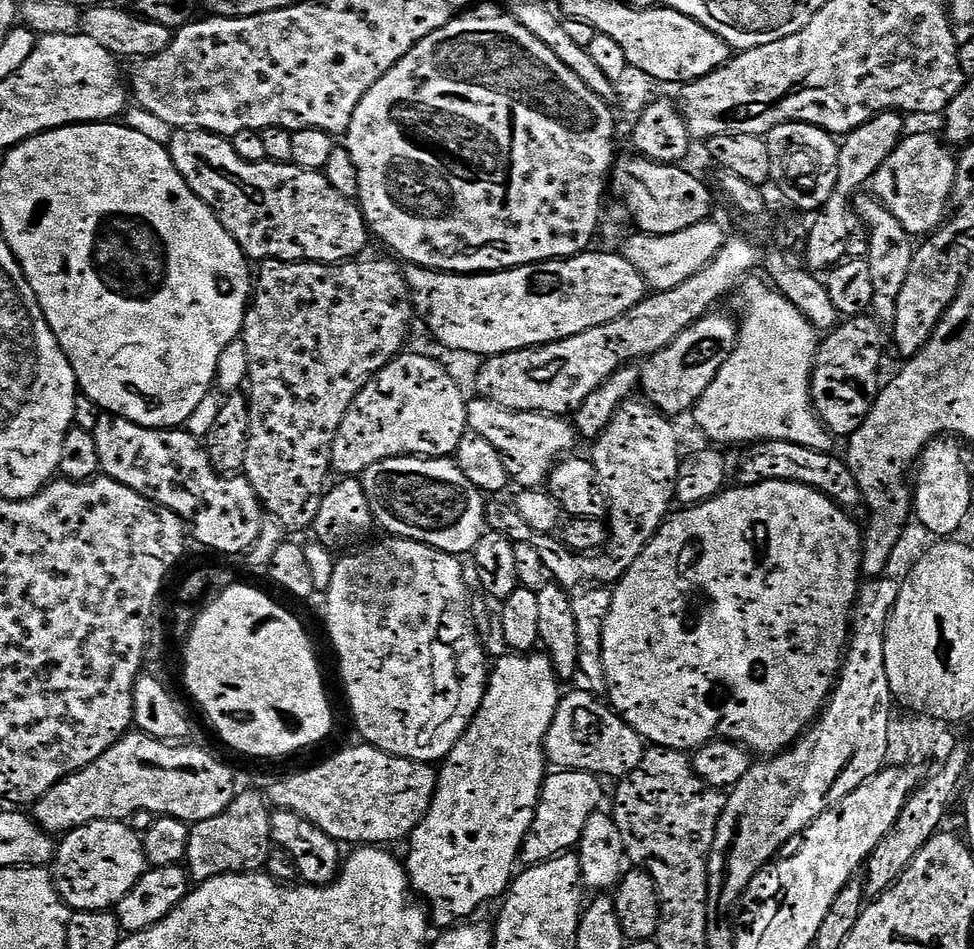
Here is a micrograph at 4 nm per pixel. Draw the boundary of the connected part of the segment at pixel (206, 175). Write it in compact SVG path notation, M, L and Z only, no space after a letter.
M200 128L191 130L176 130L171 133L172 144L170 143L170 151L172 153L172 161L176 164L176 169L188 179L188 185L197 192L207 204L212 205L220 221L224 223L226 231L231 232L233 238L239 242L241 248L253 261L264 260L260 262L319 262L321 264L339 264L347 262L353 258L359 257L360 252L368 244L368 232L370 236L370 225L364 218L361 211L361 205L355 199L344 196L338 191L332 183L329 182L323 171L312 171L306 168L300 168L295 162L265 162L263 164L255 164L254 162L246 162L246 158L242 158L238 154L235 143L227 136L219 136L213 132L203 132Z

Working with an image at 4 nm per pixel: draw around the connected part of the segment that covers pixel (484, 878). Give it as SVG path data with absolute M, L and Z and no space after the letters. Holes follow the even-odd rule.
M507 654L508 656L504 656L501 658L500 661L495 661L494 667L491 669L490 672L490 683L486 689L487 692L487 700L486 703L481 707L477 717L475 720L471 721L470 727L472 728L469 730L468 733L465 734L464 737L461 738L460 741L457 742L456 748L455 744L454 747L451 749L450 755L447 757L446 763L443 765L445 768L442 767L439 769L438 772L438 787L436 789L436 796L432 800L432 805L430 806L430 810L425 814L424 820L420 823L417 828L415 828L412 832L410 837L410 843L412 843L412 853L409 854L408 860L406 859L406 867L408 869L408 876L410 879L410 883L412 885L413 893L427 907L430 909L431 915L433 917L436 916L445 916L446 919L450 920L448 922L464 922L467 921L469 918L475 917L472 916L477 914L486 906L486 898L492 899L493 902L499 901L501 897L507 893L513 879L514 879L514 871L512 872L512 867L515 866L516 860L518 864L518 857L521 855L522 849L524 847L524 840L528 837L528 833L532 831L535 823L536 823L536 808L540 805L540 792L544 789L544 781L546 779L546 771L544 772L544 764L546 765L546 741L548 739L548 732L551 730L552 724L555 722L555 714L559 710L560 702L562 699L562 691L560 692L560 687L562 687L562 681L560 677L556 673L556 667L552 664L552 657L548 654L543 654L544 656L536 656L537 654ZM450 896L460 896L460 898L464 898L464 900L478 900L478 902L468 902L468 904L458 904L458 902L452 902L452 898Z

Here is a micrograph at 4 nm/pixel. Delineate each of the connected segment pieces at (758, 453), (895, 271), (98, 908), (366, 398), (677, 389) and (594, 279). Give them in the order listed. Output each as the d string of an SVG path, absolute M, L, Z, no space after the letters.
M762 440L753 443L745 452L748 453L740 460L739 483L741 485L761 484L764 480L798 482L816 488L845 510L861 507L860 487L854 474L848 469L847 463L841 457L839 460L832 452L819 452L785 440Z
M860 194L854 200L854 212L857 217L864 219L868 232L872 235L872 245L868 248L866 259L870 270L874 274L874 302L870 309L871 317L877 325L895 325L897 316L897 302L904 283L910 274L912 259L916 253L913 237L908 235L902 222L895 217L882 201L875 195Z
M95 820L81 828L73 828L59 841L58 865L68 888L72 891L70 904L73 909L82 912L103 912L115 909L130 890L141 880L149 867L148 858L144 851L144 842L141 833L131 828L131 823L123 820Z
M401 354L397 356L392 363L387 364L387 366L361 390L358 398L356 398L350 406L350 410L346 414L340 434L332 447L332 468L335 469L335 471L340 471L341 473L339 475L341 477L356 478L361 475L359 472L364 472L367 468L369 468L369 470L375 469L383 460L389 460L395 456L448 458L460 449L460 444L464 441L464 437L468 431L468 400L466 399L465 391L455 384L454 378L450 376L447 370L440 365L438 361L432 361L430 358L418 357L411 354Z
M709 314L697 320L687 328L670 346L647 357L640 371L642 394L664 394L668 404L669 417L674 418L679 412L687 413L700 400L700 396L711 386L719 374L722 365L732 356L738 339L738 324L728 316Z
M589 250L582 252L578 256L569 256L566 260L545 260L543 264L527 264L521 268L507 268L505 272L482 272L479 274L461 274L459 272L437 272L435 268L417 268L415 266L407 269L408 287L412 290L415 311L424 319L423 327L427 329L442 348L450 350L470 351L471 354L482 357L501 356L507 352L520 352L524 348L534 348L542 344L553 344L555 340L565 340L571 336L582 334L586 330L594 330L608 322L614 322L634 310L636 306L646 299L646 281L644 275L622 254L616 256L612 252L596 252Z

